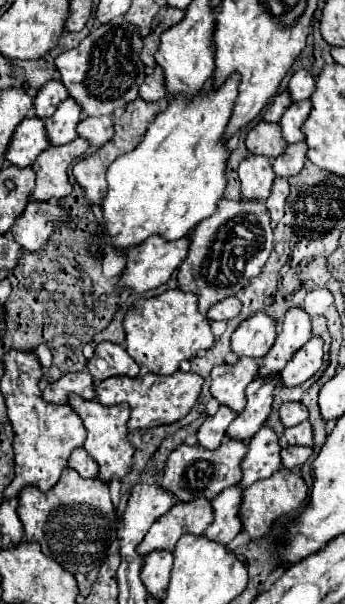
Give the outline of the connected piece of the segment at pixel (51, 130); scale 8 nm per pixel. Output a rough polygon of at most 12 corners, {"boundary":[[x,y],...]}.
{"boundary":[[69,97],[45,119],[49,145],[77,139],[81,107]]}

